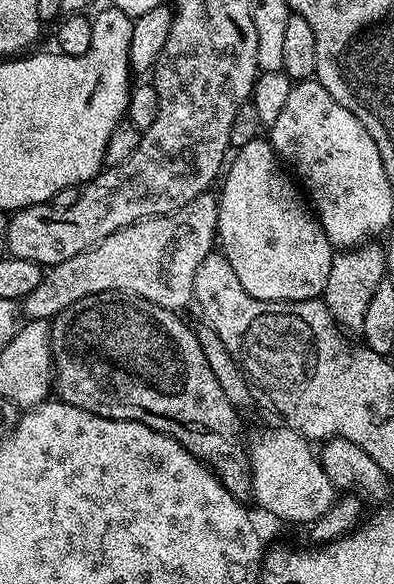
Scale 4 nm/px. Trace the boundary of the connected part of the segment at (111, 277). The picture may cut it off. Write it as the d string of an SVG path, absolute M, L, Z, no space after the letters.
M213 192L195 196L193 202L189 202L182 210L176 210L174 214L160 214L157 218L144 218L141 222L124 226L119 232L96 242L89 250L79 252L79 256L71 256L71 260L63 260L48 267L41 275L39 288L35 288L35 292L31 292L23 300L24 317L29 320L52 320L71 304L92 294L132 294L174 312L184 311L184 306L194 301L195 274L199 272L199 266L207 255L214 253L215 243L218 241L217 199L218 195Z

